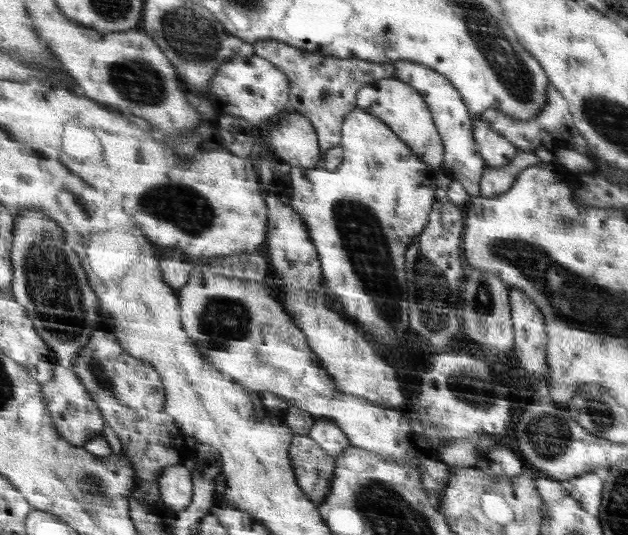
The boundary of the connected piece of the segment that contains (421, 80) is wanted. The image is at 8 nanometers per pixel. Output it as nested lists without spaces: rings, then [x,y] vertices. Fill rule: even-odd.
[[[399,60],[395,62],[395,65],[394,78],[403,80],[405,84],[415,88],[424,97],[432,112],[433,123],[436,125],[441,139],[445,140],[445,169],[451,173],[452,181],[458,181],[465,188],[470,201],[475,197],[481,197],[480,179],[484,175],[484,168],[487,167],[487,164],[478,151],[472,132],[472,116],[469,115],[464,97],[461,96],[448,77],[432,68],[405,60]]]

